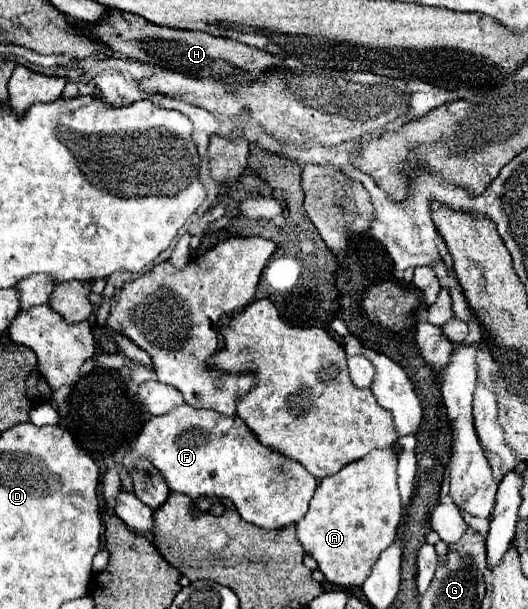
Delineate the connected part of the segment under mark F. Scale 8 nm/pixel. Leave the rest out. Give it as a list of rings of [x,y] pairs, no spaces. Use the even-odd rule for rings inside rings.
[[[180,405],[168,411],[166,415],[152,417],[144,423],[140,435],[136,437],[136,441],[130,445],[130,449],[122,459],[122,469],[130,473],[130,469],[138,463],[138,459],[148,459],[162,473],[170,491],[188,495],[190,499],[198,497],[230,499],[234,509],[244,521],[262,529],[282,529],[292,523],[298,523],[306,515],[308,503],[316,489],[316,477],[310,475],[300,461],[270,451],[270,447],[262,445],[238,415],[234,417],[218,415],[218,411],[194,409],[190,405]]]

